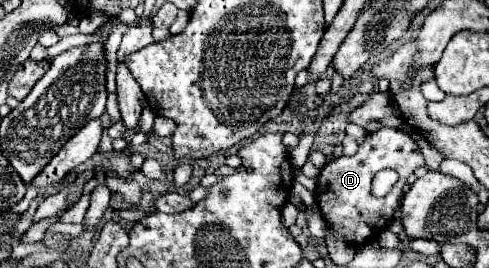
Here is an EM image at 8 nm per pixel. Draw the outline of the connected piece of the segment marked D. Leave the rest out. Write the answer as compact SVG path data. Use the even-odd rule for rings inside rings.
M381 128L377 132L367 134L363 144L359 146L357 154L351 158L335 158L333 162L325 164L319 172L319 182L317 182L317 206L321 210L323 220L327 226L331 226L337 234L345 236L345 240L353 246L363 246L369 244L375 236L375 232L385 230L391 224L393 212L399 206L403 198L403 186L407 184L407 176L415 172L415 168L423 166L421 160L421 150L415 144L413 138L409 138L401 130L393 128ZM391 168L399 174L397 184L391 188L391 192L383 198L373 198L371 196L371 180L379 170Z

